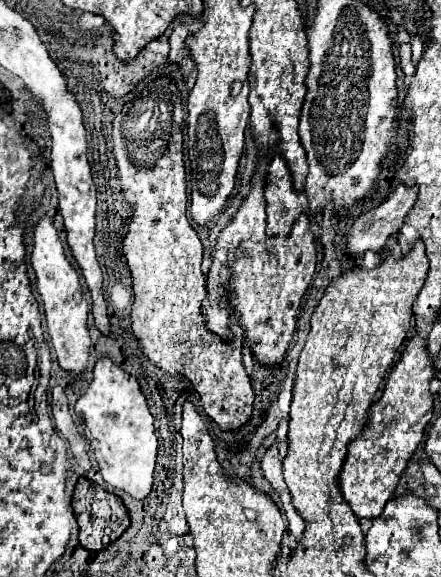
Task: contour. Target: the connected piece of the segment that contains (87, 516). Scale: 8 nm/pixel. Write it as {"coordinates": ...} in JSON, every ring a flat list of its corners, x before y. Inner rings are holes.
{"coordinates":[[80,478,76,482,74,488,74,496,72,496,72,506,74,506,74,514,78,520,78,528,80,528,80,544,92,552,106,548,110,542,114,542,130,524,128,518,128,510,124,506,124,502,112,494,112,492,104,492,104,488,100,488,98,484,94,484,88,478]]}

